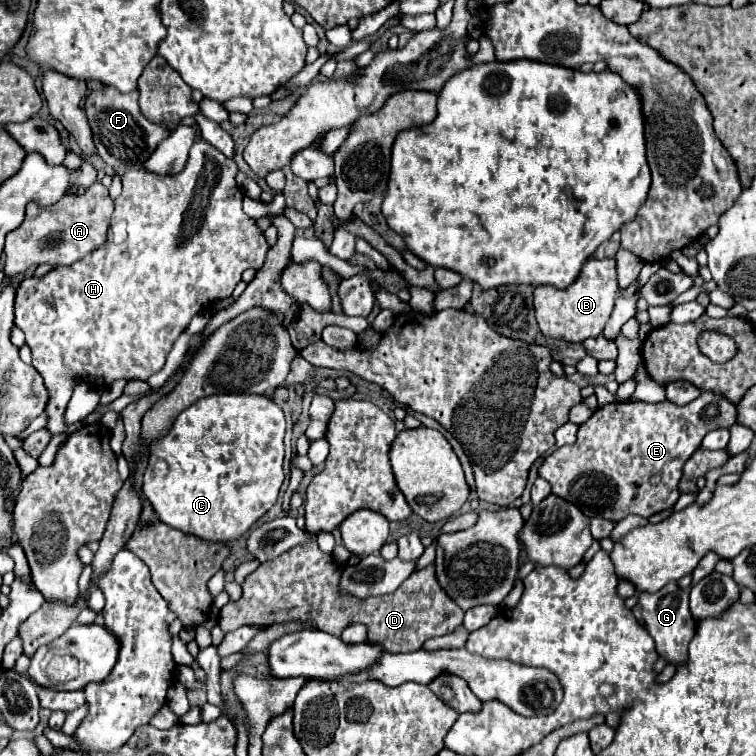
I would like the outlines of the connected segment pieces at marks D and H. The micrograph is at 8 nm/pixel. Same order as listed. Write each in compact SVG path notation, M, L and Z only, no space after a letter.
M316 542L312 544L300 544L288 552L282 552L276 560L260 564L252 574L246 576L242 584L242 598L238 602L230 602L220 610L220 628L222 632L232 632L240 626L272 626L272 624L286 624L286 622L298 622L298 624L312 624L318 630L324 630L328 634L340 636L346 626L350 624L364 624L368 628L368 644L380 644L386 652L414 652L422 648L422 644L428 638L444 636L452 630L456 630L464 620L464 610L440 588L434 572L434 564L412 572L408 580L396 590L396 598L368 598L368 600L356 600L356 596L348 596L340 590L340 576L342 566L334 564L334 556L326 554L318 548Z
M198 140L194 142L194 146L190 148L188 154L188 162L186 168L176 174L176 176L166 176L166 178L158 178L150 172L142 172L142 170L130 170L122 174L122 194L114 200L114 212L110 218L110 226L108 226L108 236L106 242L92 250L88 256L84 256L84 260L78 260L76 264L70 266L60 266L60 268L52 268L48 274L44 274L42 278L24 278L18 284L16 290L16 326L24 332L26 336L26 344L32 350L32 366L40 372L40 376L44 378L44 384L50 392L50 400L46 404L46 430L52 434L72 434L82 428L83 423L66 424L64 414L68 406L68 400L72 396L72 390L78 382L82 382L82 374L89 377L91 384L103 388L107 384L112 384L114 380L120 378L138 378L138 380L146 380L148 376L156 374L158 370L162 370L168 352L172 350L176 338L180 336L180 332L184 330L184 326L192 320L194 314L204 312L206 306L210 306L216 300L228 298L232 296L236 284L242 280L242 272L248 268L260 270L264 260L266 260L266 252L270 250L264 232L256 226L256 220L252 220L250 216L246 216L242 212L242 190L238 188L234 176L238 172L238 166L234 164L232 158L226 158L222 152L218 152L214 146L210 146L206 140Z

